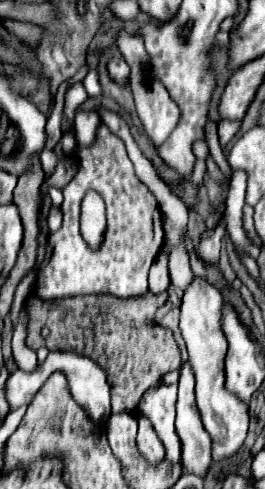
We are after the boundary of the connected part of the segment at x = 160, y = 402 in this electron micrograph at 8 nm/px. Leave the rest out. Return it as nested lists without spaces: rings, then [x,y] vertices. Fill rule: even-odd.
[[[164,384],[158,388],[150,388],[138,406],[138,410],[152,422],[156,434],[164,442],[166,458],[170,462],[180,460],[180,438],[176,436],[176,428],[174,428],[176,390],[178,384],[170,384],[170,386]]]

